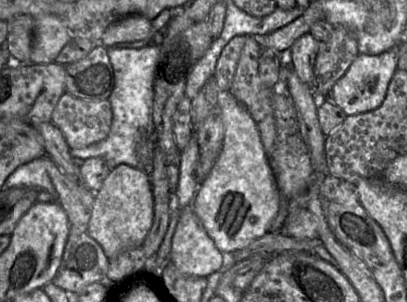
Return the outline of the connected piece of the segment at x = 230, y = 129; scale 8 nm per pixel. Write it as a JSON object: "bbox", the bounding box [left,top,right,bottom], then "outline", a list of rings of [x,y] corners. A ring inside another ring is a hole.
{"bbox":[191,91,282,253],"outline":[[[223,91],[217,100],[217,110],[224,123],[222,147],[210,173],[200,183],[191,206],[218,249],[222,253],[234,253],[269,232],[269,226],[281,207],[282,195],[270,157],[265,153],[256,123],[247,109],[229,91]]]}

